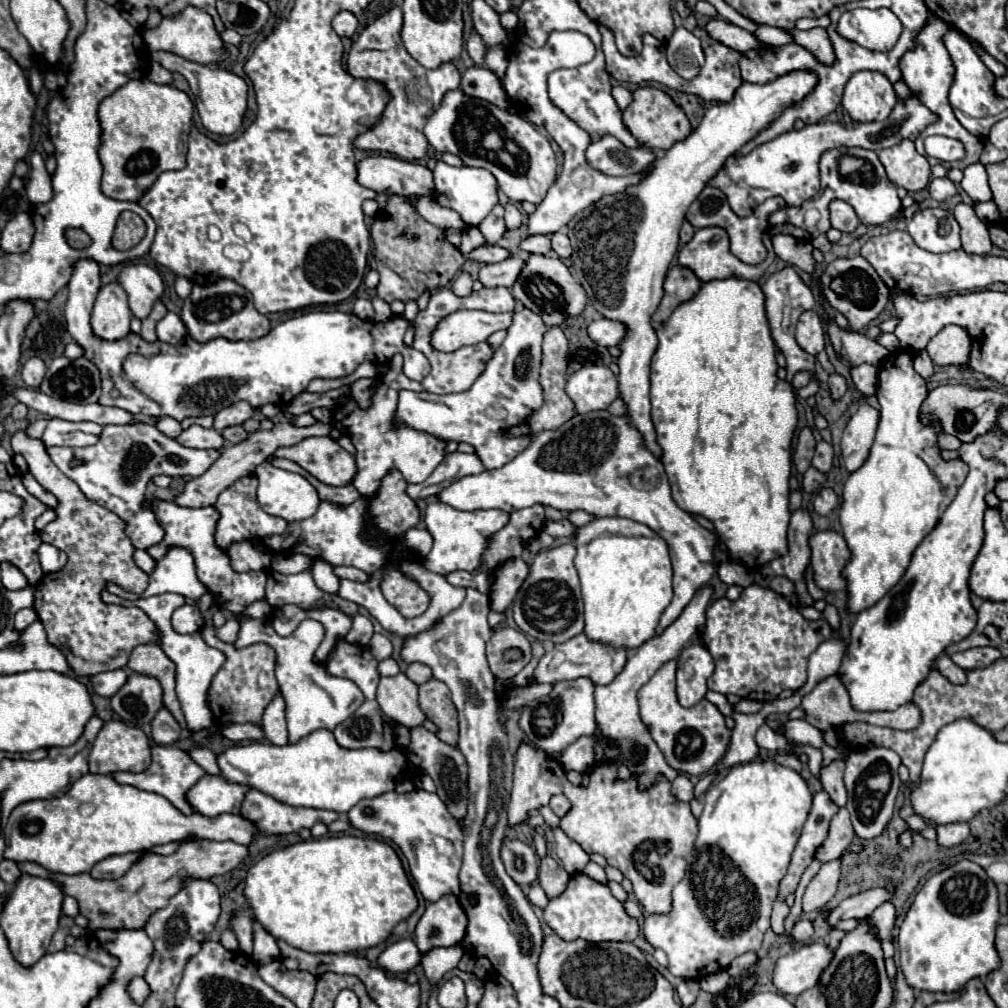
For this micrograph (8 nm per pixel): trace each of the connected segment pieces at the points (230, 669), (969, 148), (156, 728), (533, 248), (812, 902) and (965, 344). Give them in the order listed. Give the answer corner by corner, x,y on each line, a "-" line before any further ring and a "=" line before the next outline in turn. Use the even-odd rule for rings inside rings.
205,626
201,635
209,646
219,648
227,658
225,664
213,677
209,687
209,704
211,704
211,712
215,716
215,722
219,726
231,724
231,722
239,722
239,724
251,722
251,724
259,726
263,710
279,692
277,680
275,680
275,652
273,652
273,648
267,644
253,644
249,648
237,650
233,644
221,642
215,636
213,626
=
965,134
963,136
963,146
965,146
965,158
961,162
953,162
953,166
961,168
961,170
965,170
973,162
979,162
979,154
983,150
983,140
973,136
973,134
=
161,708
151,722
151,739
158,745
171,745
177,742
181,728
167,708
=
527,236
521,240
519,248
531,254
547,254
551,250
551,238
549,236
=
839,860
825,862
821,866
821,870
813,876
813,880
809,882
809,886
803,894
803,910
811,912
817,908
823,908
835,896
839,876
841,876
=
945,326
927,344
927,354
931,356
933,364
939,366
967,364
969,352
971,352
971,338
961,326

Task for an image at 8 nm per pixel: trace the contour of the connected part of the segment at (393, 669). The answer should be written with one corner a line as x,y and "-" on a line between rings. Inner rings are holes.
387,658
387,660
379,662
377,670
379,670
381,676
395,676
399,672
399,666
397,666
397,662
393,658

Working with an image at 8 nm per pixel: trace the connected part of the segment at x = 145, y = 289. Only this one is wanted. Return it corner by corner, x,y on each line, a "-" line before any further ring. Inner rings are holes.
129,264
117,276
119,286
127,292
129,308
139,320
147,318
153,304
163,294
163,280
155,268
145,264

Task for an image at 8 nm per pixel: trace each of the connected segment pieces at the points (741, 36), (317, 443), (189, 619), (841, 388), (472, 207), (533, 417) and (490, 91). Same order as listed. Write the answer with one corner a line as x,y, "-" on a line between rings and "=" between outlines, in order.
721,18
709,20
707,32
715,40
719,40
721,44
725,44
725,46
741,52
741,54
747,52
747,50
753,50
753,48
759,48
761,46
761,42
751,32
747,32
743,28
737,28
735,24
729,24
729,22
721,20
=
311,436
303,442
279,448
275,458
289,458
327,486
345,486
357,474
355,458
329,436
=
183,604
183,606
179,606
179,608
173,612
171,624
173,624
173,630
179,632
179,634
199,632
199,630
205,626
199,608
193,606
193,604
=
833,372
833,374
829,374
829,388
831,388
831,398
839,400
847,390
847,380
841,374
=
443,160
437,162
435,170
435,192
443,206
457,210
469,226
479,226
479,222
493,210
497,200
497,182
489,170
471,166
449,166
=
551,326
545,332
541,374
539,374
539,384
543,388
543,406
539,410
533,410
523,424
505,430
505,436
535,436
543,430
557,430
563,422
567,422
575,416
575,404
563,390
565,388
565,372
567,372
567,338
559,326
=
473,66
467,68
461,76
461,90
467,96
475,96
481,100
487,100
499,108
509,108
511,102
507,98
507,92
503,90
501,80
485,66

